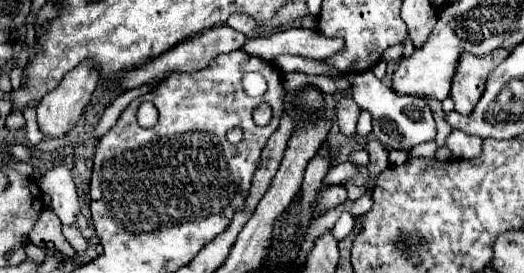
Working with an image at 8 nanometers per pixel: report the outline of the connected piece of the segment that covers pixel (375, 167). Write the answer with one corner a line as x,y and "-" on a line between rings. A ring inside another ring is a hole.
367,139
365,149
369,151
369,165
367,165
367,169
369,169
369,173
371,173
373,177
377,177
377,175
379,175
381,171
385,171
387,165
389,165
387,151
383,149
383,145
381,145
377,139

